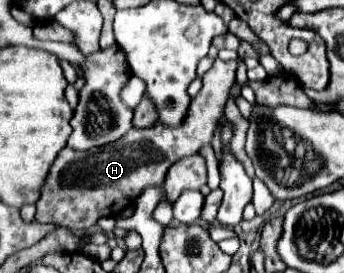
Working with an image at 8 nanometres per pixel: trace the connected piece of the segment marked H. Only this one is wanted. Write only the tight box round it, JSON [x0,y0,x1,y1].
[35,59,239,231]

